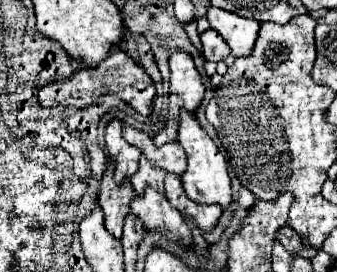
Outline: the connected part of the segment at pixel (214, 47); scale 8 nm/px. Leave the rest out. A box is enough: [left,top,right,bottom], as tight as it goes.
[201,30,231,62]

